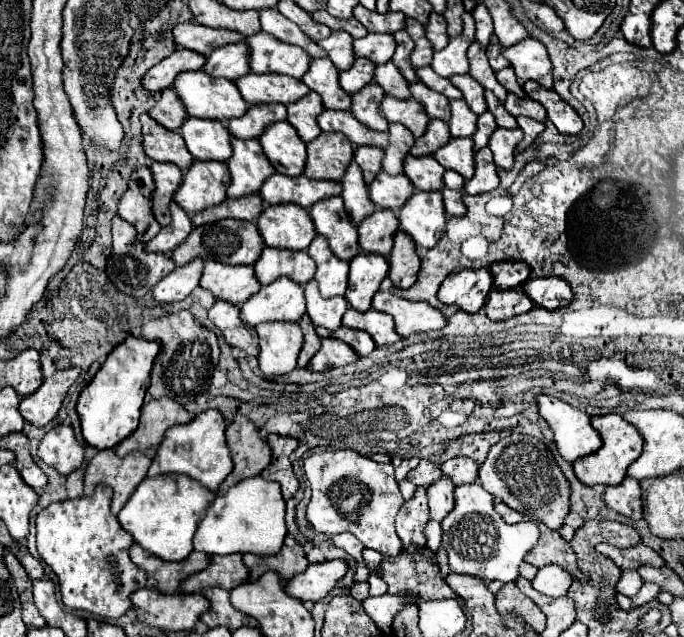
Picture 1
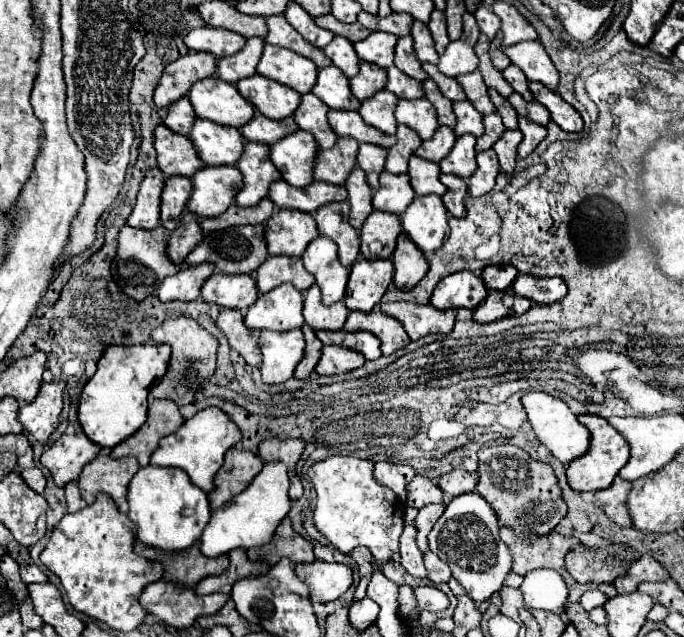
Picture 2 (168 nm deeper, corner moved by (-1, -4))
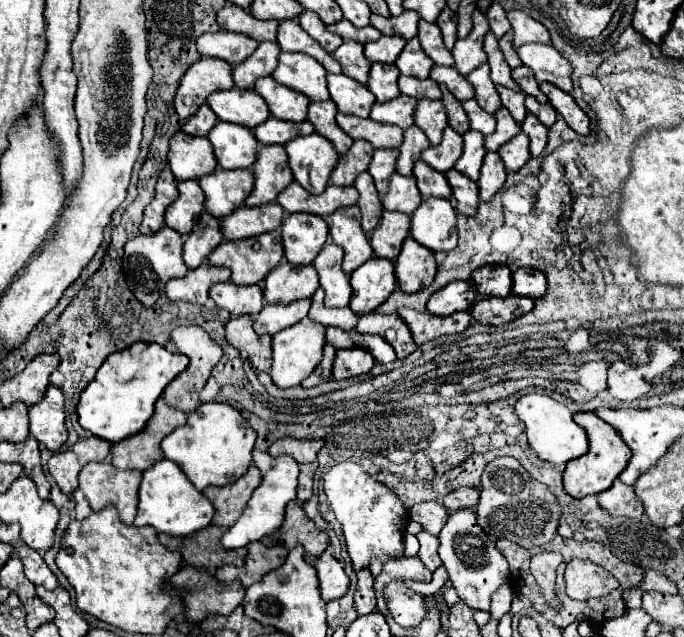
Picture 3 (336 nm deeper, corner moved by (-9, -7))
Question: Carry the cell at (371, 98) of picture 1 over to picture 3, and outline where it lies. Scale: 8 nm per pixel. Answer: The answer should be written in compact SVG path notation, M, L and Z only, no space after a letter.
M399 95L391 101L385 103L375 103L371 107L371 119L379 121L379 123L389 123L389 125L397 125L401 129L407 129L413 125L413 109L415 109L417 99L407 97L407 95Z

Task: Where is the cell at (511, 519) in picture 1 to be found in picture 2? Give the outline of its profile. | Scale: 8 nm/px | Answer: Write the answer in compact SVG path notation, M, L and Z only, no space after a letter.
M503 526L501 530L499 530L499 538L509 546L509 550L511 550L511 556L513 556L513 570L515 572L529 572L529 570L537 570L537 568L551 568L551 570L557 570L561 576L563 576L563 580L565 580L565 584L567 584L567 588L569 588L569 598L567 598L567 602L565 602L565 606L561 608L561 610L567 610L567 606L569 604L575 604L579 598L581 598L581 594L587 592L587 590L597 589L603 594L605 594L609 599L613 598L613 596L617 595L617 591L613 584L603 583L603 584L577 584L569 574L567 574L567 570L565 570L565 566L563 566L563 560L565 560L565 554L567 552L571 552L575 546L579 546L579 540L575 538L575 536L561 536L561 534L557 534L557 532L549 532L549 534L545 534L545 536L539 536L539 538L533 538L533 542L531 544L527 544L527 542L521 542L521 540L517 540L517 536L513 534L513 530L509 530L507 526Z

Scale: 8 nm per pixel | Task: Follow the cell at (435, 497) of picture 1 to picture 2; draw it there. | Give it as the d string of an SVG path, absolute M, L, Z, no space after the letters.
M429 504L429 506L423 506L415 518L415 528L417 528L417 548L421 552L427 552L429 550L429 544L427 544L427 536L431 532L431 528L435 526L435 522L439 520L439 516L443 514L445 506L443 504Z

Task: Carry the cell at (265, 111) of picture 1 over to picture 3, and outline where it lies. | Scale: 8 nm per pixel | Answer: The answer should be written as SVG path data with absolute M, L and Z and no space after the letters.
M269 117L265 123L261 123L253 133L259 143L263 145L285 145L287 141L299 137L299 135L309 135L313 133L313 125L309 121L303 123L291 123L291 121L279 121L275 117Z

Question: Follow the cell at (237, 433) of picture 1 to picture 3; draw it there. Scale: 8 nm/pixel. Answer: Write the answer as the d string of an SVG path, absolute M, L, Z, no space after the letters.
M255 465L247 469L245 475L241 475L235 483L229 483L225 487L207 487L203 489L203 495L213 503L215 517L213 525L229 527L235 523L235 519L241 515L243 507L247 505L253 489L261 483L261 473Z

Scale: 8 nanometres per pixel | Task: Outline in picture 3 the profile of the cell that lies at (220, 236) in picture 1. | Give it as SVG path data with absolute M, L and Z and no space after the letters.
M275 229L275 231L267 231L257 237L249 237L249 239L223 241L213 253L209 253L207 263L231 269L231 281L235 285L253 285L253 283L263 281L267 277L267 273L281 261L281 257L283 257L281 229Z

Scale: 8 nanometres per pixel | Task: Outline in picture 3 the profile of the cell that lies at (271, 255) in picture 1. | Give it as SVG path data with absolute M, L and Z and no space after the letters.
M281 261L265 279L267 303L291 303L295 299L313 297L319 287L317 269L313 265L293 265Z

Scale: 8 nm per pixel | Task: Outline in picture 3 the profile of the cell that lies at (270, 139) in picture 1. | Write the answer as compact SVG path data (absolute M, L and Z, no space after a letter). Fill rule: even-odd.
M311 133L305 137L297 137L295 141L289 141L285 145L285 151L295 181L309 193L319 195L327 187L329 175L337 165L339 155L335 153L335 147L319 133ZM311 171L313 171L313 183L311 183Z

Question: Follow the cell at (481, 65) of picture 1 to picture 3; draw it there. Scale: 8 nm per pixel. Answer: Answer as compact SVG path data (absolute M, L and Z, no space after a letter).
M489 31L485 35L485 53L489 57L489 67L491 67L491 79L495 85L503 85L507 89L513 89L513 91L519 91L519 85L511 79L511 69L509 65L505 63L503 59L503 53L499 51L499 45L497 45L497 39L495 35Z

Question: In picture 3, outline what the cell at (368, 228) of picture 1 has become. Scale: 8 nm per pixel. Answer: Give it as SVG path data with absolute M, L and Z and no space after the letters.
M383 211L383 217L371 235L373 253L377 257L391 255L387 259L393 261L395 259L393 255L401 253L401 245L403 245L407 235L409 235L409 215Z

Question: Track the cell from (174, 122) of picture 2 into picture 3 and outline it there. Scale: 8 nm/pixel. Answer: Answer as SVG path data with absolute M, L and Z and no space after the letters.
M203 103L195 115L191 115L189 119L185 119L181 131L195 135L195 137L205 137L209 133L209 129L217 123L215 113L211 111L211 107L207 103Z

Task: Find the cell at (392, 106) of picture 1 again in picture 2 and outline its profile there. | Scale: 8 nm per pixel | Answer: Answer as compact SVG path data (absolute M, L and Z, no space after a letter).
M427 98L399 100L395 118L399 124L407 124L409 128L413 128L423 140L429 140L439 126L435 108Z

